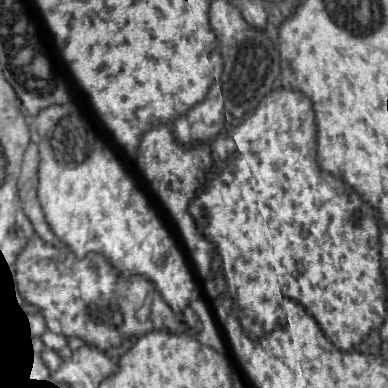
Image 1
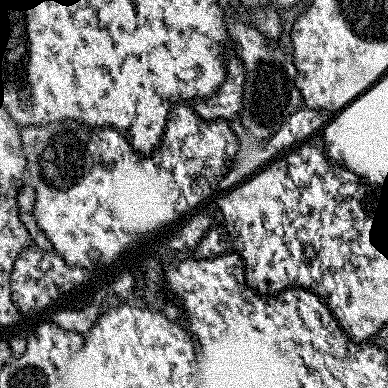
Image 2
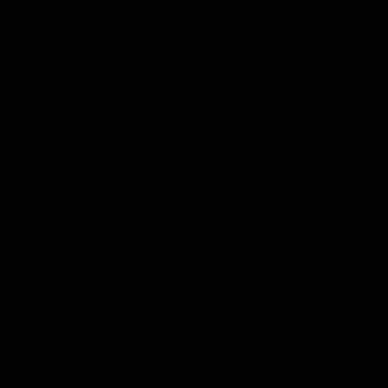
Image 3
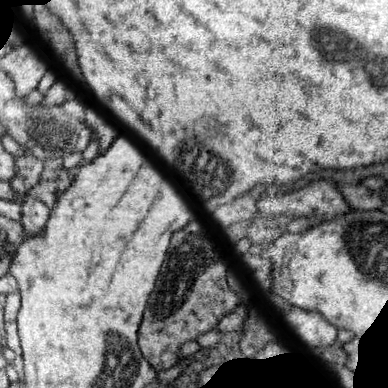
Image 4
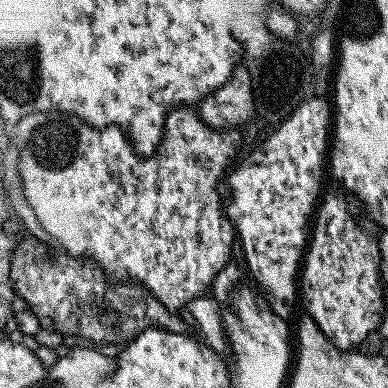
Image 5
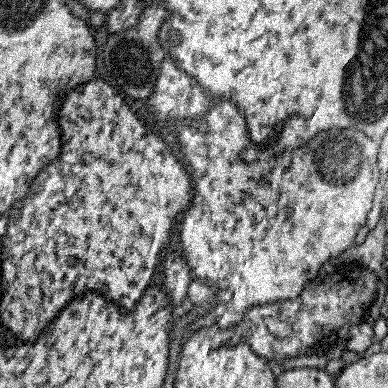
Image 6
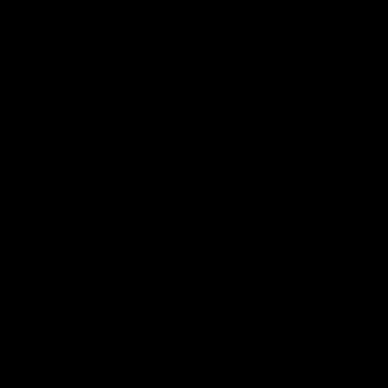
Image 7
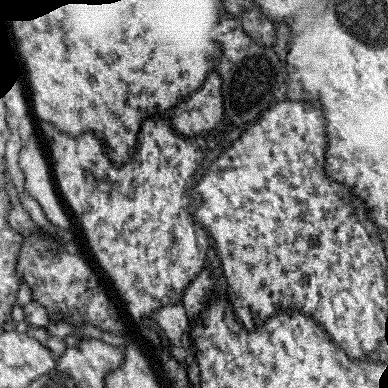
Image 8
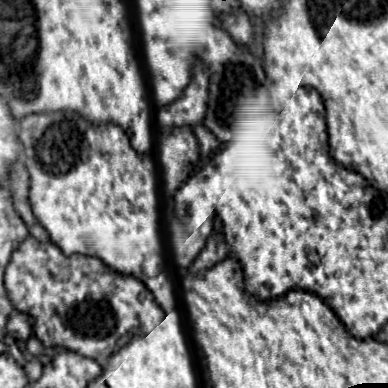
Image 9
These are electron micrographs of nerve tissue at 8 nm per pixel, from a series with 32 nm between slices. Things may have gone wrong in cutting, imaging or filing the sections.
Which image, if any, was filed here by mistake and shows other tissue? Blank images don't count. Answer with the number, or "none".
4

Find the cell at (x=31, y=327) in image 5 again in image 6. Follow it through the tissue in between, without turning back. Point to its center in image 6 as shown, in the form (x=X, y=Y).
(x=359, y=339)

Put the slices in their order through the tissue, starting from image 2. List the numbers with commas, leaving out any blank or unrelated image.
2, 9, 1, 5, 8, 6

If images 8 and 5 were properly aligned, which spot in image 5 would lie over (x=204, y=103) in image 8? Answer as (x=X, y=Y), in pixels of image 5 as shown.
(x=235, y=98)

